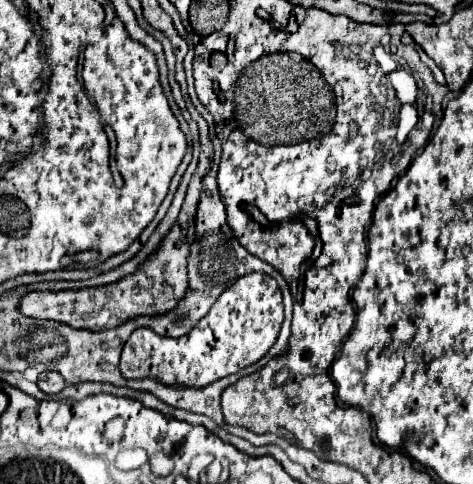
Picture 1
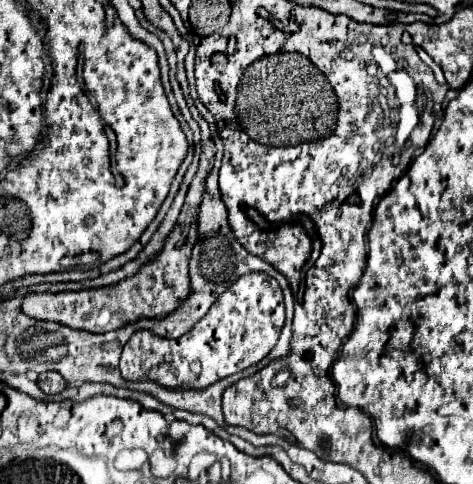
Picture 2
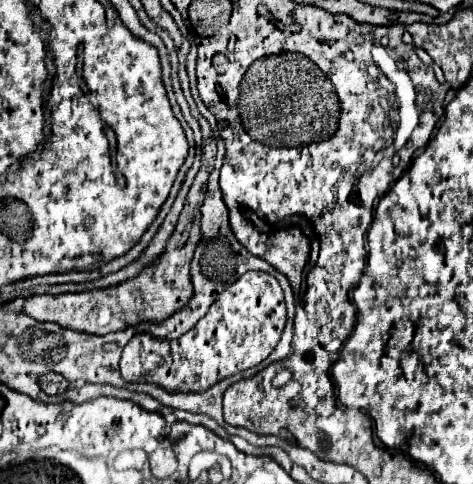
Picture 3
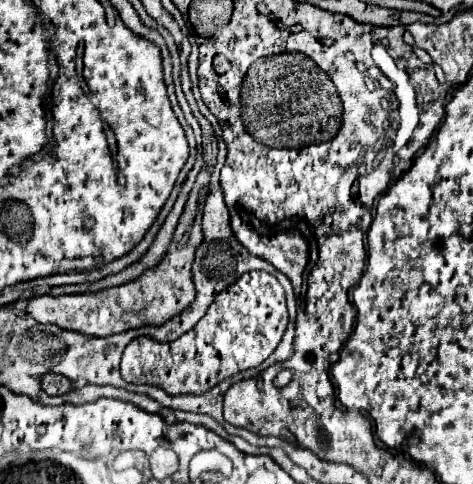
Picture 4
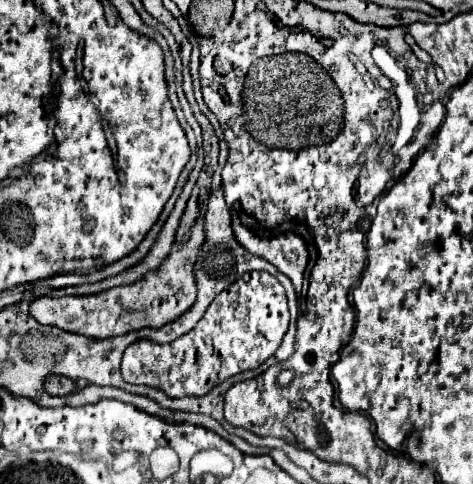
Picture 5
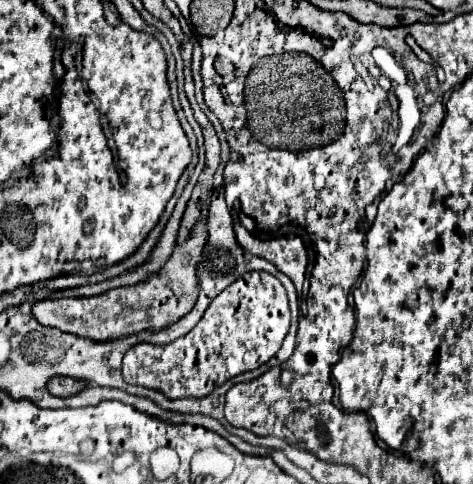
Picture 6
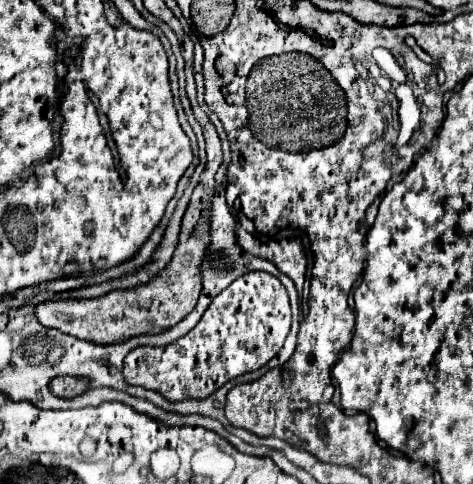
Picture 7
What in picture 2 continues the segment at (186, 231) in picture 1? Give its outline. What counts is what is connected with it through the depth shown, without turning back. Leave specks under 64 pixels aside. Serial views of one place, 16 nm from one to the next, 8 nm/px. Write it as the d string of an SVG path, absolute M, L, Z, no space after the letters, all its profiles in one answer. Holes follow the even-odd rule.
M200 120L200 128L202 128L200 168L188 188L186 202L182 206L182 212L178 216L176 226L172 228L172 232L168 234L168 238L164 242L164 248L152 260L148 260L134 276L130 276L118 284L90 288L90 290L78 290L78 292L58 292L58 294L34 292L34 294L28 294L22 300L22 312L26 316L36 318L36 320L54 320L54 322L66 324L76 330L108 332L108 330L120 328L126 322L134 322L144 316L148 316L148 318L166 316L168 312L178 308L178 304L190 292L188 258L190 258L192 244L196 242L196 212L198 212L198 204L202 198L202 182L212 168L212 156L214 156L214 142L210 140L208 124L204 120Z

